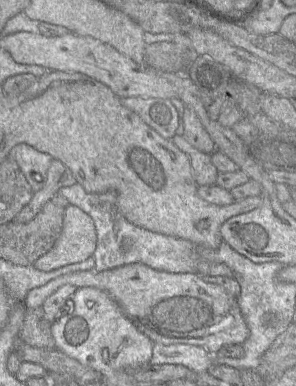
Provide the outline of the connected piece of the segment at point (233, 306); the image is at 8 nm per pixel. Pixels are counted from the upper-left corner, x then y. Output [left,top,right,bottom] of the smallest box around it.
[23,263,249,354]

